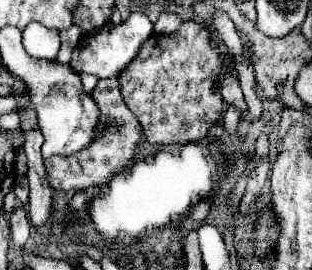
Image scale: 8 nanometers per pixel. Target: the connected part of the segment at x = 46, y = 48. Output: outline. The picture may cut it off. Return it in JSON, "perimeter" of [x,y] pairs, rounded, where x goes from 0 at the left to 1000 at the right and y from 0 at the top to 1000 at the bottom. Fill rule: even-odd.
{"perimeter":[[[99,81],[83,96],[71,119],[71,159],[87,200],[106,215],[144,215],[144,222],[183,215],[189,178],[183,111],[144,104],[125,81]]]}

